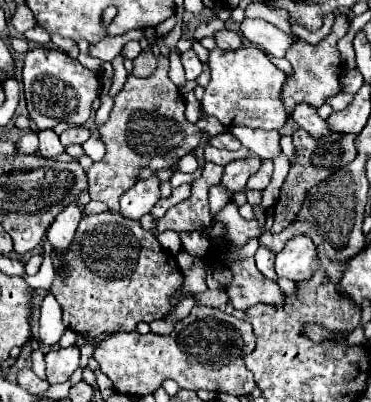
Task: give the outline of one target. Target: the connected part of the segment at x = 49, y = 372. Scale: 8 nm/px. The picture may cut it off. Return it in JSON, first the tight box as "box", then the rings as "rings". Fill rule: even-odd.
{"box":[45,347,79,383],"rings":[[[67,347],[67,349],[49,349],[45,353],[45,377],[49,383],[63,383],[71,377],[71,373],[79,367],[79,349]]]}

